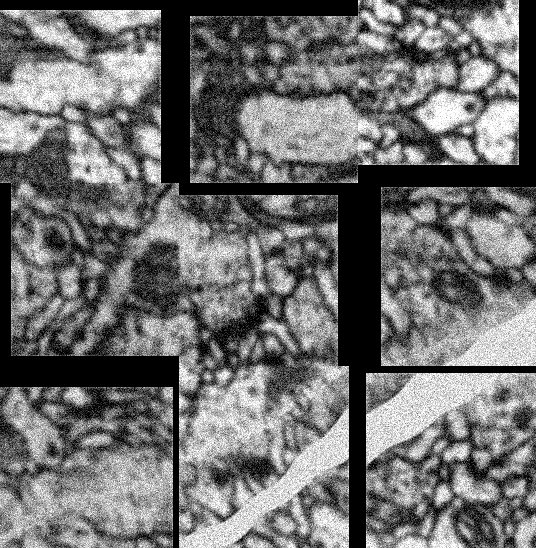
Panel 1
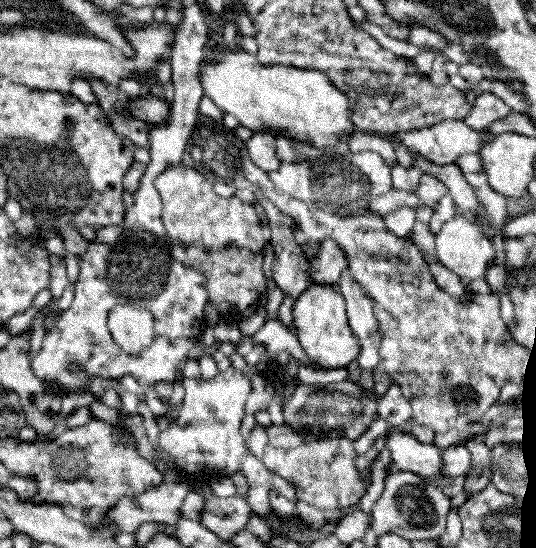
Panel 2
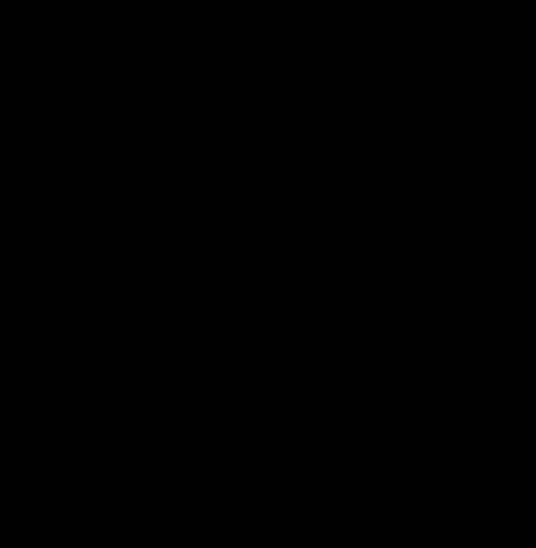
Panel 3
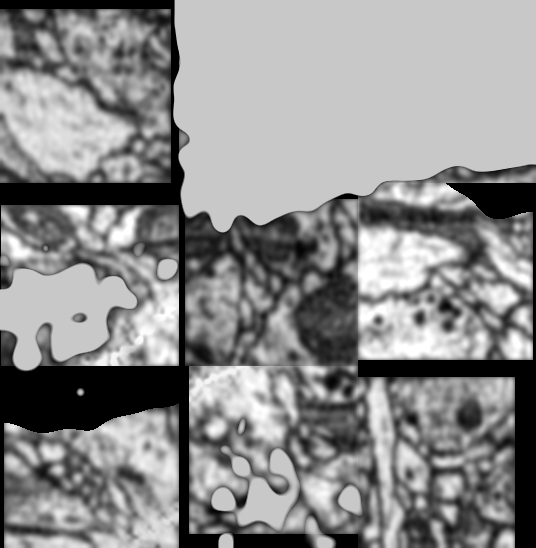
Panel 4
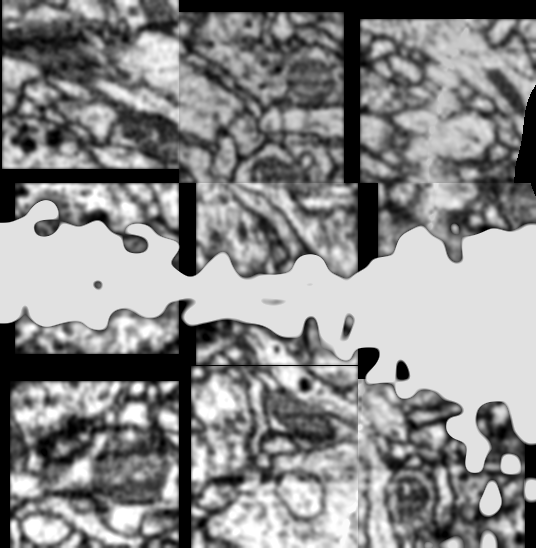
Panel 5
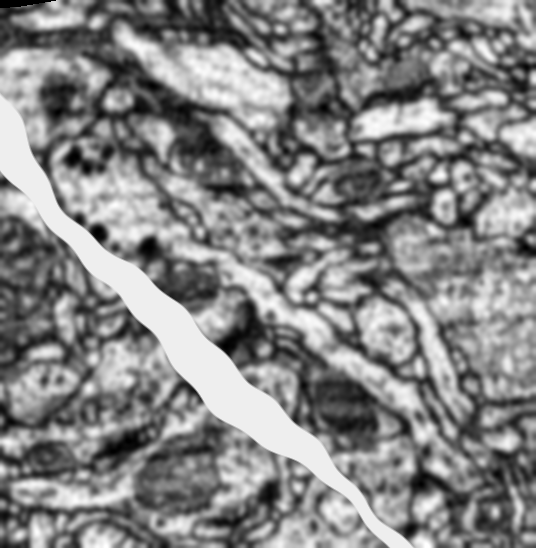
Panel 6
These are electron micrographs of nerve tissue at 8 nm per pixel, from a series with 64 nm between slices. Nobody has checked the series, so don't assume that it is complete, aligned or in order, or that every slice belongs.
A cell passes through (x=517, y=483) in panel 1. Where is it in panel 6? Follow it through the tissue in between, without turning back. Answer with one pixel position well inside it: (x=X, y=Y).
(x=508, y=440)

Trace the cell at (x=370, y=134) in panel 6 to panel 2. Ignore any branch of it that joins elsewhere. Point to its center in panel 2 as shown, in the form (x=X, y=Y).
(x=442, y=145)

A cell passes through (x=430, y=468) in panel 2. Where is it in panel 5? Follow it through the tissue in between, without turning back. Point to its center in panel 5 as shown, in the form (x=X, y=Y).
(x=391, y=424)

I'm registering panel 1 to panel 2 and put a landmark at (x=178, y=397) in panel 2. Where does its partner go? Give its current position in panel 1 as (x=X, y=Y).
(x=194, y=401)

